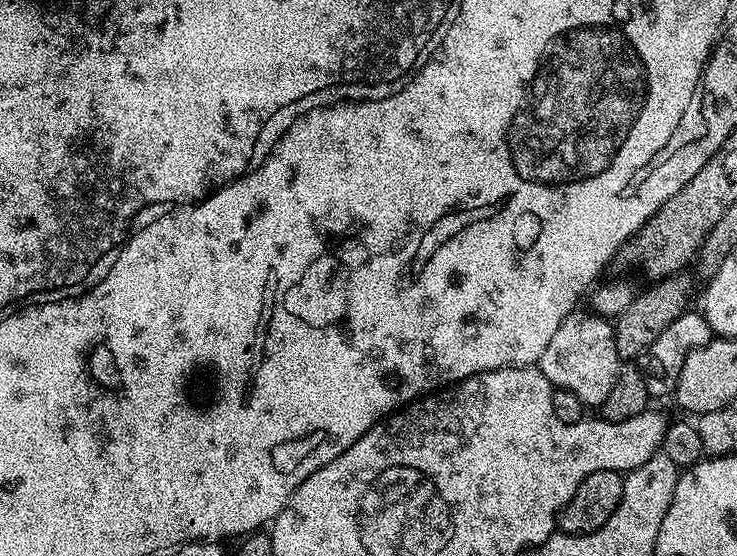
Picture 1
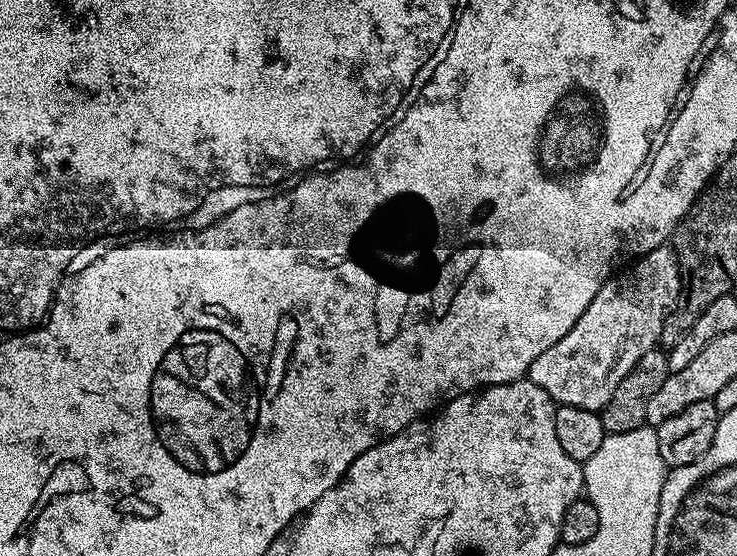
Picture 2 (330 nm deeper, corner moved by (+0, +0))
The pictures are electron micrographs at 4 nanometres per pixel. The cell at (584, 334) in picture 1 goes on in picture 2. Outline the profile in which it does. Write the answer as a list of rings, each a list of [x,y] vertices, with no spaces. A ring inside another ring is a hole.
[[[665,246],[650,250],[646,256],[641,256],[631,266],[617,271],[612,279],[607,280],[602,290],[594,294],[594,302],[586,306],[582,318],[578,318],[578,322],[570,326],[570,334],[554,342],[550,350],[538,354],[538,358],[530,362],[527,379],[532,380],[534,386],[542,386],[542,390],[550,394],[552,403],[557,406],[562,404],[578,406],[578,410],[600,413],[606,406],[606,402],[610,402],[615,388],[618,387],[618,382],[622,382],[622,378],[626,378],[626,374],[634,370],[634,362],[638,362],[642,354],[646,354],[651,348],[660,344],[662,326],[669,314],[676,308],[676,301],[679,298],[680,267],[676,249]]]

